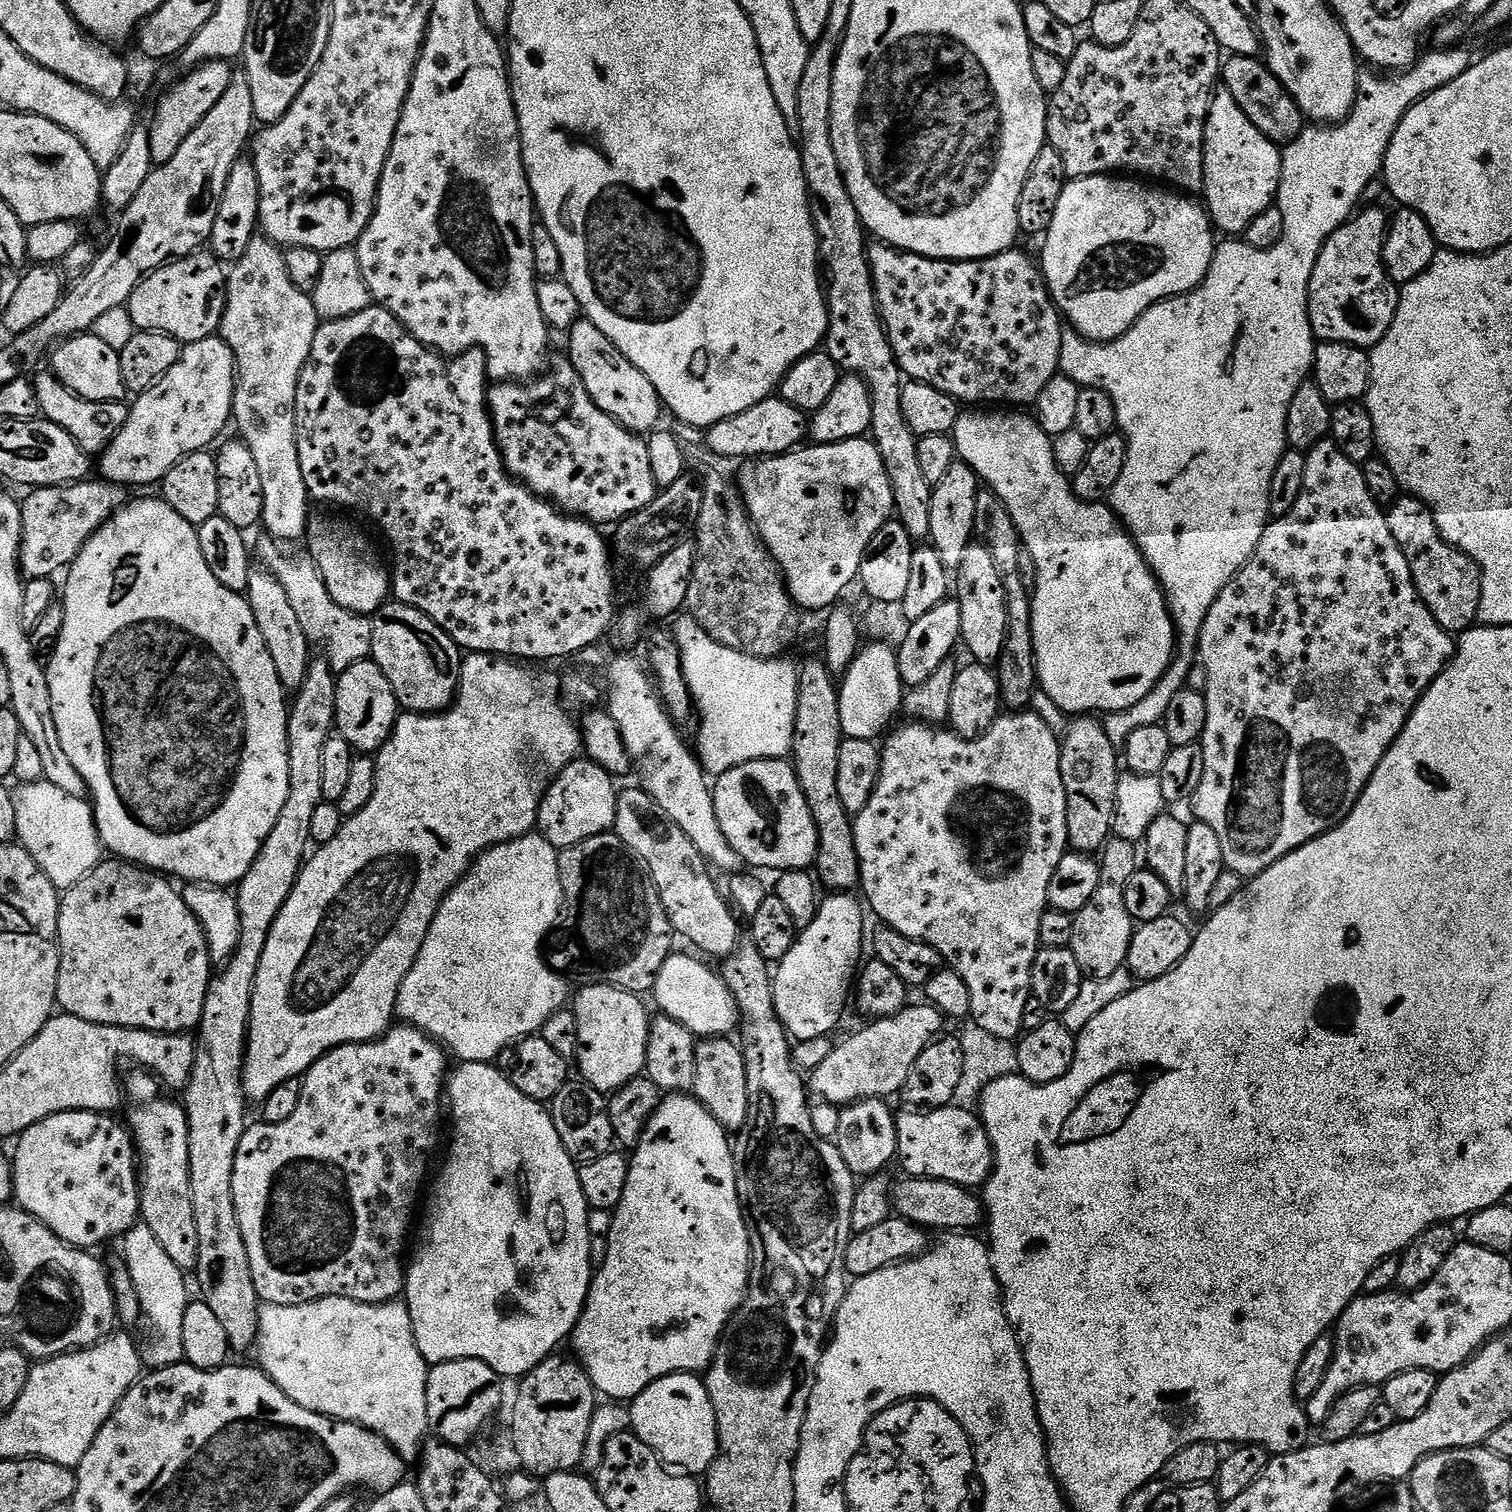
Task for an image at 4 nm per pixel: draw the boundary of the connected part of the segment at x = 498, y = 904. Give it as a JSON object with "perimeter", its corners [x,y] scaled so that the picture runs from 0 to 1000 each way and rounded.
{"perimeter":[[[356,552],[327,558],[315,567],[310,577],[297,589],[287,610],[284,610],[284,618],[282,618],[276,634],[263,655],[262,672],[267,674],[265,675],[268,678],[290,688],[301,700],[302,698],[302,702],[321,704],[327,702],[341,688],[355,685],[361,673],[371,669],[375,661],[376,663],[376,649],[366,643],[360,630],[357,630],[362,616],[368,613],[373,600],[370,569],[368,561]]]}

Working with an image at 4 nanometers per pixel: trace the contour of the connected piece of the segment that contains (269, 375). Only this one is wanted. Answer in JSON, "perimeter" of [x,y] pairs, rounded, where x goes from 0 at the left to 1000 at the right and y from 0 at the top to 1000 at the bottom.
{"perimeter":[[[170,155],[167,157],[165,163],[163,163],[163,168],[160,168],[160,171],[157,171],[153,175],[152,179],[149,183],[151,189],[151,202],[148,204],[148,210],[146,214],[145,223],[149,226],[149,229],[152,229],[152,231],[156,237],[156,260],[155,261],[155,266],[153,267],[153,278],[155,283],[159,285],[158,290],[165,298],[165,300],[168,300],[168,306],[171,308],[171,313],[173,318],[173,332],[175,333],[175,343],[173,345],[177,354],[183,355],[183,357],[188,358],[194,358],[193,357],[200,358],[204,351],[204,345],[205,343],[205,338],[204,339],[204,333],[205,334],[205,329],[202,324],[202,319],[200,316],[200,306],[197,306],[197,290],[196,289],[196,261],[197,261],[197,253],[200,245],[202,242],[202,237],[205,237],[205,229],[208,229],[208,221],[212,218],[212,208],[208,205],[208,200],[206,195],[200,192],[197,192],[197,189],[194,189],[194,186],[192,185],[192,181],[189,179],[189,171],[187,166],[186,162],[177,158],[174,155]]]}

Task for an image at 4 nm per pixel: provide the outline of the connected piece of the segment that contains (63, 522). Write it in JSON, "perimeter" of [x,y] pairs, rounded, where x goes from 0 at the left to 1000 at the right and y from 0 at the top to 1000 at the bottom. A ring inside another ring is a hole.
{"perimeter":[[[59,316],[57,317],[52,317],[51,320],[42,320],[41,321],[33,321],[32,323],[22,323],[18,326],[19,329],[15,329],[15,335],[16,337],[16,360],[13,362],[13,375],[15,380],[19,384],[22,382],[34,382],[36,382],[36,378],[42,379],[48,372],[50,370],[50,368],[57,361],[57,358],[60,355],[67,349],[69,346],[73,343],[77,337],[84,333],[86,328],[84,325],[79,320],[72,320],[71,317],[68,316]]]}

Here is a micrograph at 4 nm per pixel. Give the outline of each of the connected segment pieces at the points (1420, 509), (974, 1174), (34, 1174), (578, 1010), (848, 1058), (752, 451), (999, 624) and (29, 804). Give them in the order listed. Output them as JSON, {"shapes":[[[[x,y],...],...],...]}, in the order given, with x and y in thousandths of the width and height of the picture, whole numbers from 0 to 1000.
{"shapes":[[[[927,327],[917,337],[917,341],[922,358],[925,358],[927,366],[930,366],[935,388],[946,406],[948,406],[951,414],[961,419],[970,418],[978,410],[978,401],[980,396],[979,375],[969,365],[966,365],[954,356],[948,345],[948,340],[937,328]]],[[[628,731],[626,733],[618,733],[616,734],[598,734],[593,739],[594,747],[594,758],[593,764],[594,770],[599,772],[601,778],[612,778],[620,779],[626,782],[636,783],[637,786],[647,786],[653,783],[657,772],[656,764],[656,755],[651,747],[651,742],[645,735],[640,735],[638,733]]],[[[39,735],[22,745],[20,745],[17,748],[13,749],[10,755],[11,763],[7,765],[8,769],[8,783],[9,794],[15,801],[19,802],[23,807],[26,807],[32,812],[36,817],[42,821],[43,823],[48,825],[55,825],[56,827],[63,827],[65,823],[69,823],[71,820],[81,818],[83,815],[93,806],[93,804],[93,782],[91,780],[91,763],[89,759],[87,748],[81,743],[77,741],[77,739],[74,737],[67,737],[65,735]]],[[[388,651],[383,655],[384,656],[380,659],[380,669],[382,673],[382,697],[380,703],[384,704],[383,711],[387,717],[393,718],[398,723],[404,724],[426,709],[430,669],[426,667],[423,662],[425,661],[420,656],[415,656],[403,651]]],[[[613,663],[608,663],[599,665],[591,672],[577,674],[562,688],[554,690],[549,700],[536,707],[536,724],[546,730],[554,731],[565,730],[567,728],[590,726],[592,722],[593,724],[597,720],[599,710],[602,710],[602,705],[604,705],[607,697],[625,682],[626,673],[623,670]]],[[[511,261],[501,266],[501,269],[496,269],[496,271],[491,271],[491,274],[485,274],[472,280],[467,286],[467,296],[474,302],[510,303],[517,302],[519,299],[531,294],[535,286],[536,278],[533,273],[526,270],[522,266],[517,265],[515,261]]],[[[644,358],[639,364],[639,369],[636,369],[634,380],[635,387],[633,389],[632,387],[631,392],[636,403],[635,422],[637,428],[640,428],[640,431],[643,433],[641,435],[644,437],[655,440],[661,437],[667,419],[667,396],[661,378],[655,364],[647,358]]],[[[30,515],[13,519],[11,522],[8,528],[11,542],[10,555],[18,562],[20,567],[25,570],[37,588],[48,587],[67,571],[67,559],[60,531],[55,526],[43,525]]]]}

